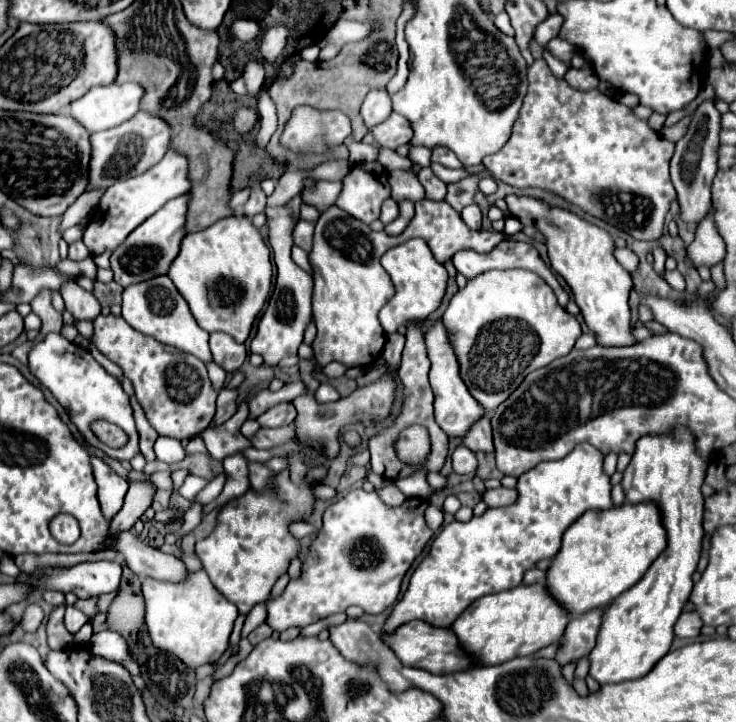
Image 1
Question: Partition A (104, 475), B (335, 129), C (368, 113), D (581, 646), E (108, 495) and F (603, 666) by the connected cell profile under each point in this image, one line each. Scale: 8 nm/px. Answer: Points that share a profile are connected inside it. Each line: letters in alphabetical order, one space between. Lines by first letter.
A E
B
C
D
F

